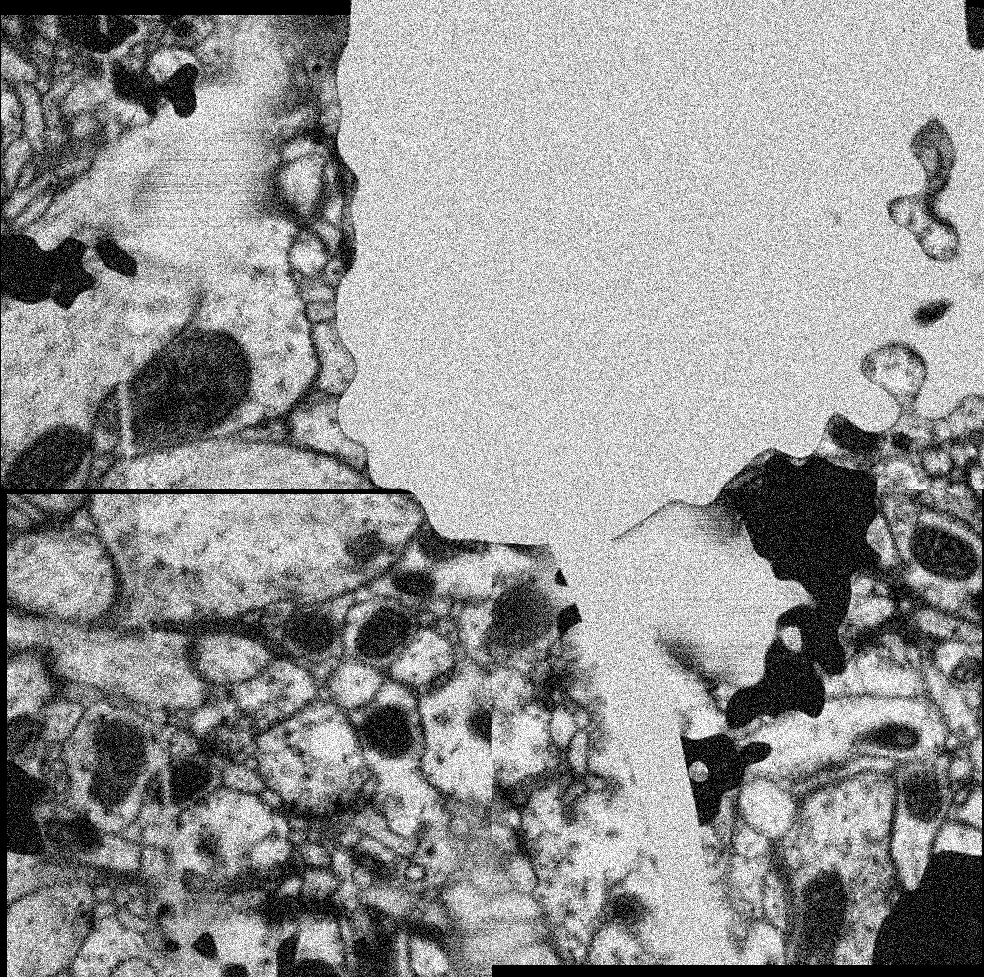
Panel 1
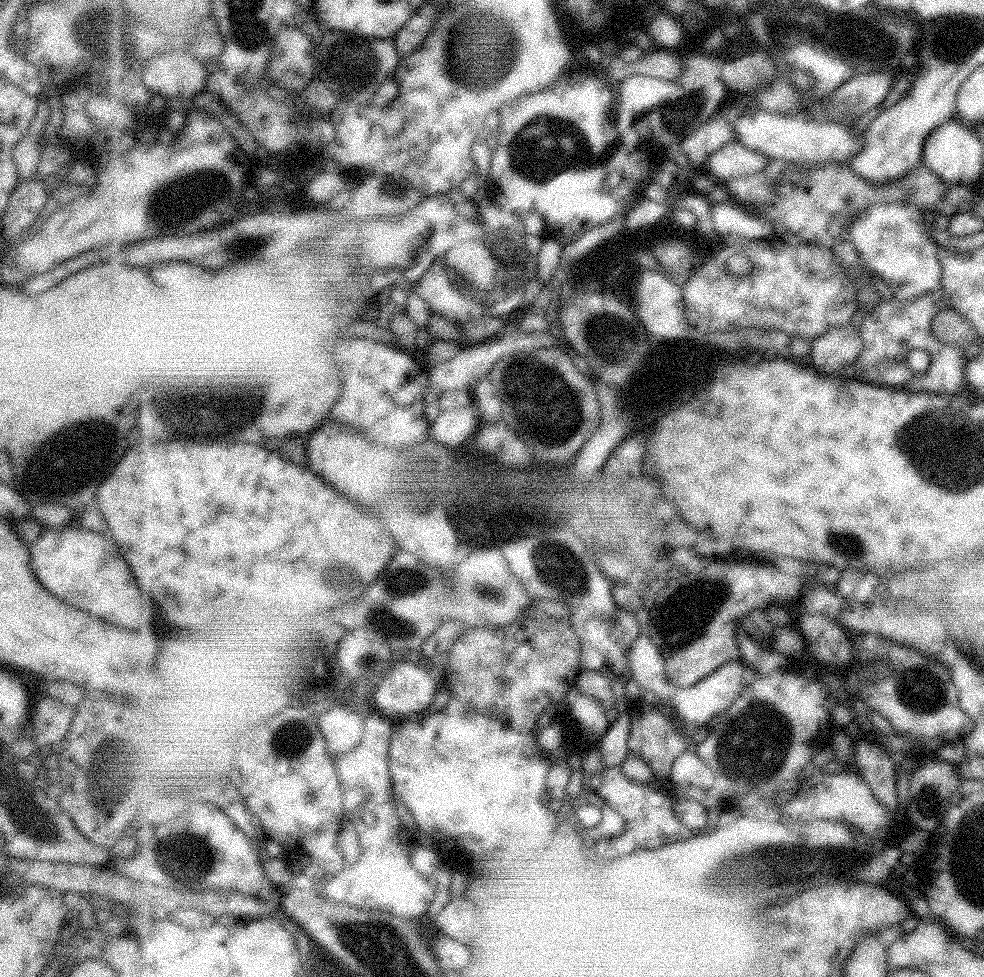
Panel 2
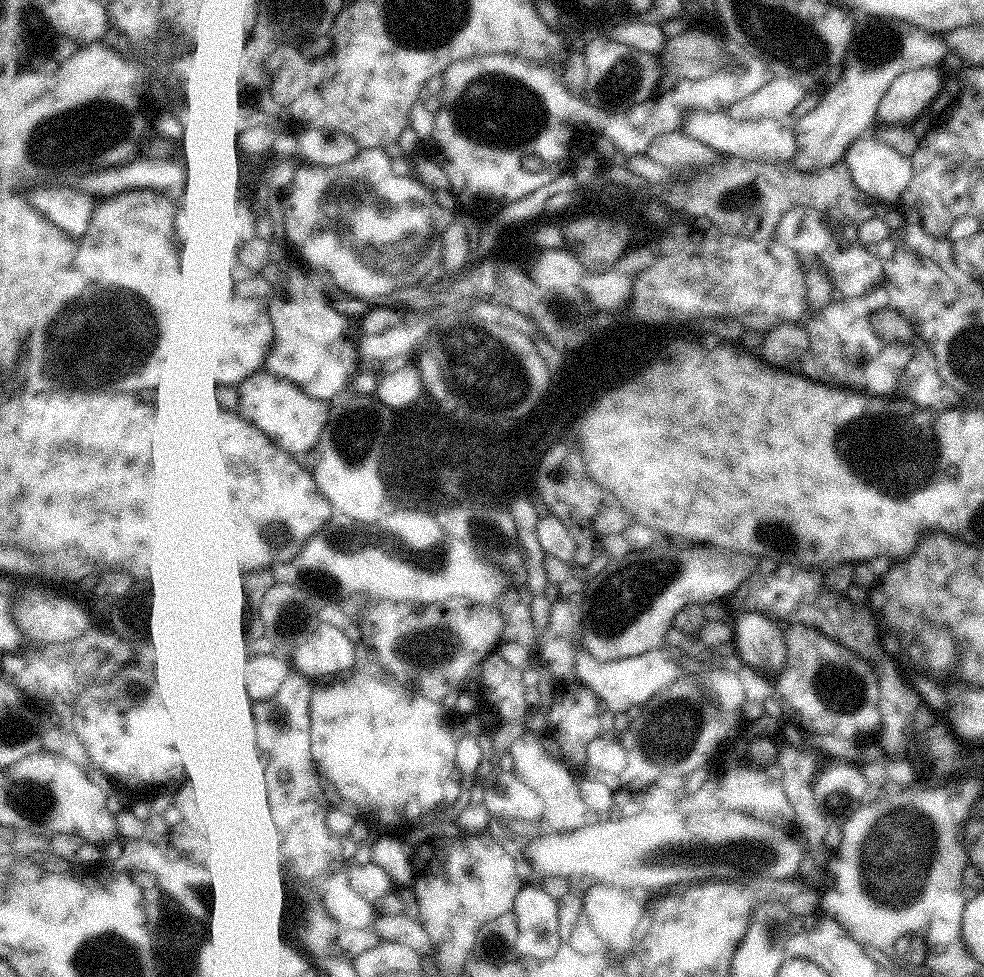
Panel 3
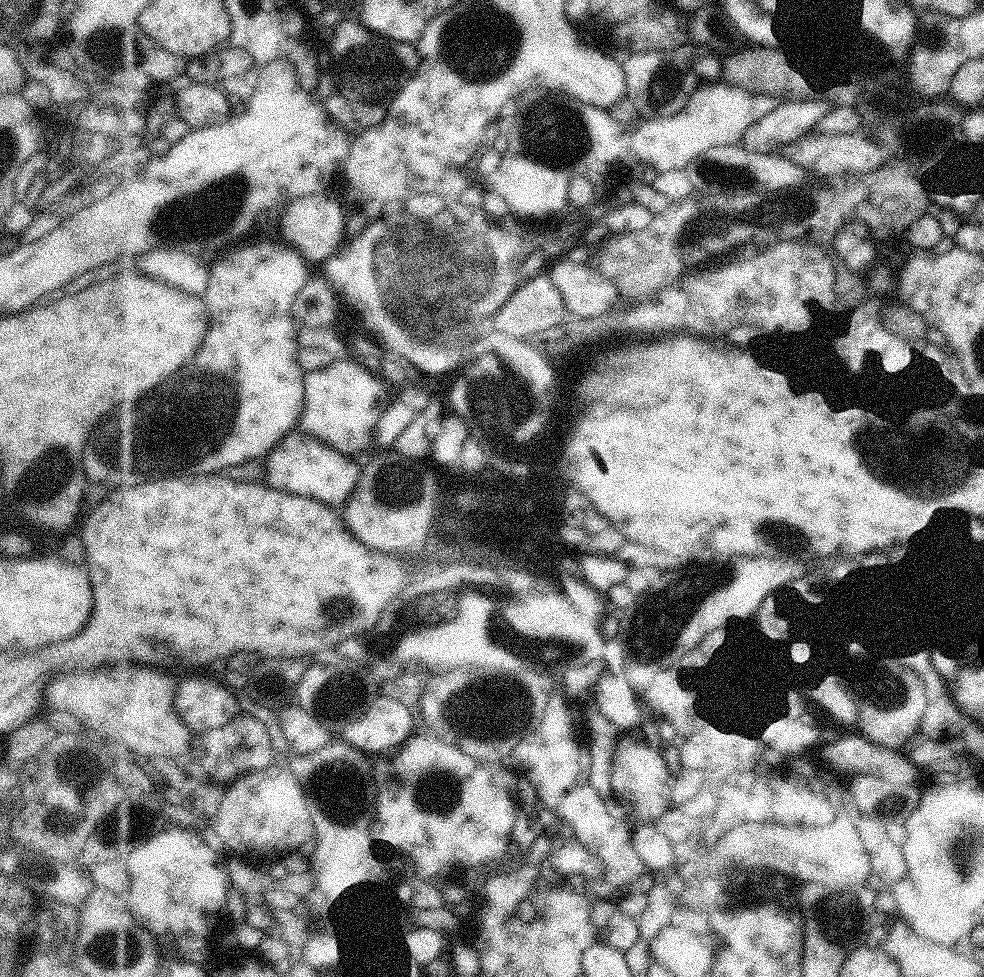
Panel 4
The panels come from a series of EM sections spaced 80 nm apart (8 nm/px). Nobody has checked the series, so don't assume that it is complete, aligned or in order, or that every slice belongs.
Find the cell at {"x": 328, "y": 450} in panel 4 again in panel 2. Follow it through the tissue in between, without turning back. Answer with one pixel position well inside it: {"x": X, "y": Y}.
{"x": 353, "y": 464}

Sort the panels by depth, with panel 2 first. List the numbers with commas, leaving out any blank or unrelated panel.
2, 3, 1, 4

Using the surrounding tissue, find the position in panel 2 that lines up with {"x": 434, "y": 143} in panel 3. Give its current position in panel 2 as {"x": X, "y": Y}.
{"x": 496, "y": 186}

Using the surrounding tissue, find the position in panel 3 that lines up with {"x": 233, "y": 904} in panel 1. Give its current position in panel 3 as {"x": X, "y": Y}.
{"x": 49, "y": 863}

